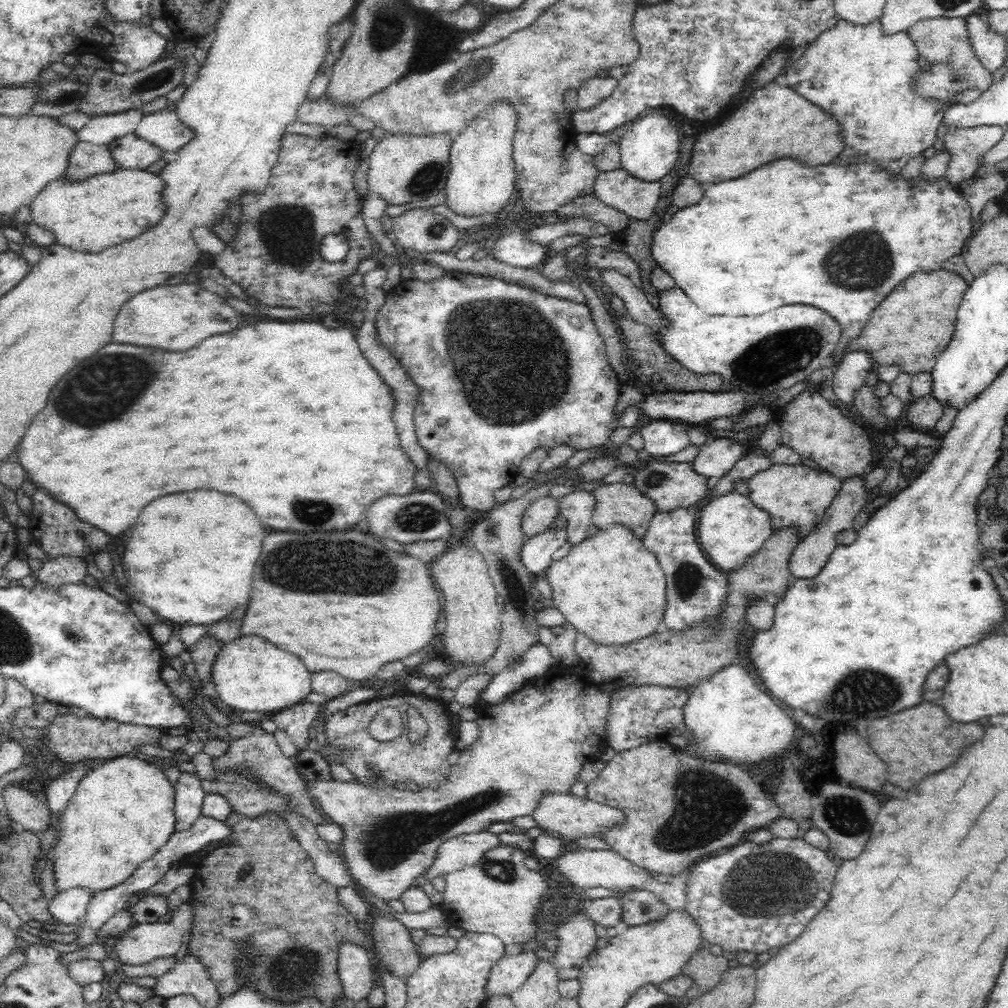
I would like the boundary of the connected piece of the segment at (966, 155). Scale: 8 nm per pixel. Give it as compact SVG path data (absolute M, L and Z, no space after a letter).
M971 126L948 128L942 141L951 154L944 176L954 185L976 175L980 160L1002 140L1003 126Z

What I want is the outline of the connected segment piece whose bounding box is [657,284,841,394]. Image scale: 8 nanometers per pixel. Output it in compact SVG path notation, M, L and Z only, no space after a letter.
M676 284L660 291L657 305L670 319L670 326L659 333L660 343L668 353L691 371L703 375L722 374L726 391L740 388L754 394L782 391L803 381L838 352L840 326L830 315L814 307L794 304L754 318L704 316Z

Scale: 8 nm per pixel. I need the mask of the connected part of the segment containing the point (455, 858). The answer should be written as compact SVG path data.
M486 831L450 838L440 846L434 864L422 876L430 881L439 874L448 874L463 866L478 864L484 854L500 845L499 836Z

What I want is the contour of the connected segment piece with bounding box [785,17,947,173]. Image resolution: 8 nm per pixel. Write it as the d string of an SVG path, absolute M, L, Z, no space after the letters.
M880 17L865 25L840 19L809 44L804 54L787 68L785 74L790 88L804 96L804 99L818 104L842 123L847 144L837 158L840 163L847 165L878 159L878 163L888 171L900 173L912 158L924 154L934 146L936 130L943 122L947 107L936 98L920 95L917 89L921 74L918 55L918 49L908 30L885 33Z

